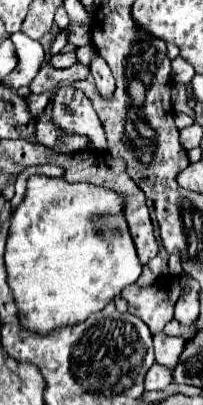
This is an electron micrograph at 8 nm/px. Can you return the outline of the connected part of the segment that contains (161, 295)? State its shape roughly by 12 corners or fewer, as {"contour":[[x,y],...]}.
{"contour":[[180,277],[150,287],[128,285],[122,297],[156,335],[174,317]]}

